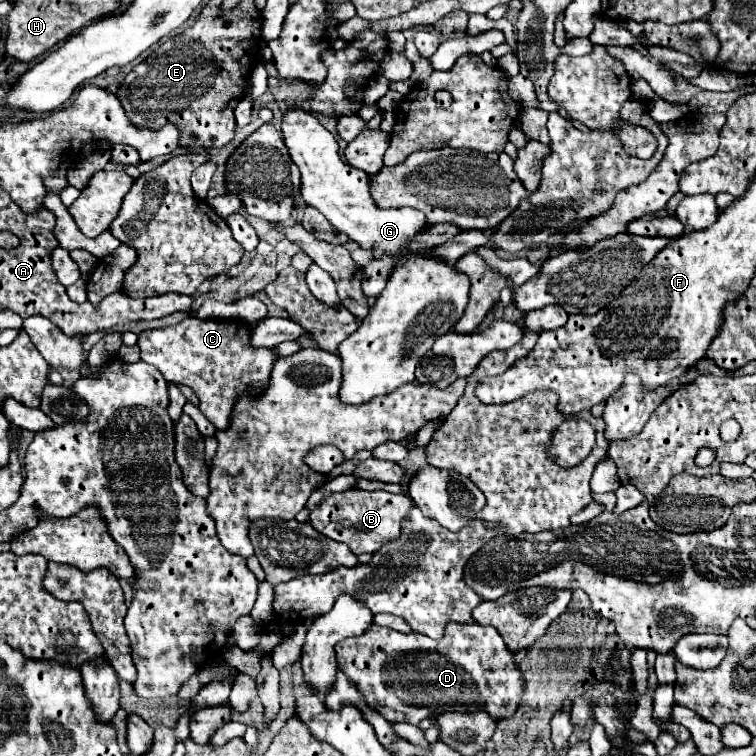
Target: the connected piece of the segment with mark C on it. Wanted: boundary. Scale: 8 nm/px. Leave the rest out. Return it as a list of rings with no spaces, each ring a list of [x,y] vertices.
[[[187,317],[173,327],[143,331],[139,335],[137,345],[141,347],[141,359],[145,363],[155,365],[167,383],[189,385],[199,399],[201,413],[217,429],[225,429],[229,425],[229,417],[233,413],[233,407],[241,395],[247,393],[251,397],[257,397],[257,395],[261,395],[261,391],[265,391],[265,387],[269,385],[269,371],[273,369],[273,363],[277,361],[275,349],[273,347],[271,349],[253,347],[249,333],[251,333],[251,325],[247,321],[241,321],[241,319],[195,319],[195,317]]]

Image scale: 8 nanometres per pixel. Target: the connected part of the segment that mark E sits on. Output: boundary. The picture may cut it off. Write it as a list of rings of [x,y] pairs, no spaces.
[[[197,19],[193,27],[187,27],[183,33],[163,41],[151,57],[127,73],[117,97],[127,117],[137,127],[161,129],[167,123],[175,123],[181,129],[181,147],[203,151],[223,147],[233,139],[235,133],[233,111],[243,97],[243,85],[261,59],[257,49],[261,49],[261,19],[217,19],[217,23]]]

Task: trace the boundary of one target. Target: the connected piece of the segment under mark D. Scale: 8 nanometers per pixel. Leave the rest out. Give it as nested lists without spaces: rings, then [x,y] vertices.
[[[449,623],[441,641],[433,641],[413,631],[405,635],[389,627],[371,625],[365,635],[345,639],[335,649],[341,659],[339,669],[357,685],[365,705],[379,711],[387,721],[407,721],[417,725],[425,717],[433,717],[443,711],[465,713],[475,709],[489,711],[493,719],[507,719],[521,705],[521,695],[525,691],[525,679],[515,663],[515,653],[505,647],[505,641],[495,627],[483,627],[479,623]]]

